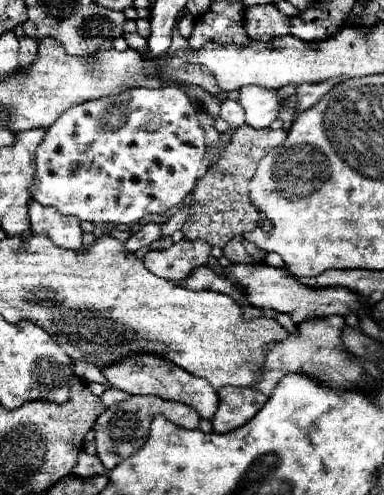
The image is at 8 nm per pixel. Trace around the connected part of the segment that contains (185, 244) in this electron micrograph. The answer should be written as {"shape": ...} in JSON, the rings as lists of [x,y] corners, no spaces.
{"shape":[[[179,241],[167,251],[149,251],[143,259],[145,267],[157,277],[185,279],[195,267],[205,265],[211,255],[211,247],[203,241]]]}

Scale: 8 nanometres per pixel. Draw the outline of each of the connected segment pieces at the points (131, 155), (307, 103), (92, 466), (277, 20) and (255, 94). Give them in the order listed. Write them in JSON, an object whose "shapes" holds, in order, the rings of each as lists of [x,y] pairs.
{"shapes":[[[[165,85],[165,87],[159,87],[159,89],[135,87],[135,89],[123,91],[119,95],[109,95],[109,97],[85,101],[85,103],[81,103],[77,107],[71,107],[69,111],[61,113],[59,119],[47,129],[43,141],[37,147],[35,183],[29,187],[29,191],[31,191],[31,197],[35,201],[39,201],[41,205],[51,205],[59,213],[75,215],[81,221],[91,221],[95,225],[133,225],[133,223],[139,223],[149,213],[165,213],[165,211],[173,209],[175,205],[179,205],[191,193],[193,185],[197,183],[197,171],[201,167],[201,159],[205,155],[203,139],[205,139],[205,131],[197,121],[197,109],[193,107],[191,99],[179,87],[171,87],[171,85]]],[[[329,79],[329,81],[325,81],[325,83],[303,83],[303,85],[299,85],[297,87],[297,99],[299,99],[299,103],[297,103],[297,111],[295,111],[295,115],[299,115],[299,111],[305,111],[307,107],[311,107],[311,105],[315,105],[333,85],[337,85],[341,79]]],[[[81,451],[79,457],[77,457],[77,465],[73,467],[73,473],[71,475],[77,475],[77,477],[85,477],[87,479],[87,477],[103,475],[103,473],[107,473],[107,469],[101,465],[99,457]]],[[[255,5],[245,11],[245,29],[253,39],[277,39],[289,35],[289,17],[275,5]]],[[[241,87],[239,103],[245,109],[247,125],[263,129],[269,127],[271,121],[277,119],[279,109],[283,105],[277,89],[265,89],[265,87]]]]}

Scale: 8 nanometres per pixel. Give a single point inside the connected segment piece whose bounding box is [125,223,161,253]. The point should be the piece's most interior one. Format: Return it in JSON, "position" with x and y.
{"position":[150,232]}

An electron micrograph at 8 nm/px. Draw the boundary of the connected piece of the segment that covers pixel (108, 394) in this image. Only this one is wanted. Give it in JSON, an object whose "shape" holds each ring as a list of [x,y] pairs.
{"shape":[[[107,389],[103,395],[101,395],[101,403],[105,405],[105,407],[111,407],[111,405],[115,405],[115,403],[119,403],[119,401],[123,401],[123,399],[127,399],[129,395],[127,393],[123,393],[123,391],[119,391],[119,389]]]}

